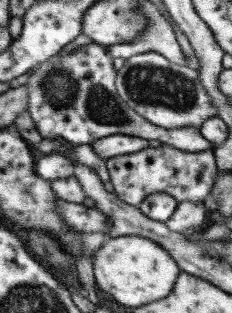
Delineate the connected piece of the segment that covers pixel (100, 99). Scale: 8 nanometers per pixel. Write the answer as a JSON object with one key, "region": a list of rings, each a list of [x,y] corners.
{"region":[[[91,43],[67,55],[51,56],[31,69],[25,85],[28,89],[26,111],[43,139],[60,140],[64,144],[87,145],[100,137],[125,134],[170,145],[184,152],[213,150],[195,127],[163,129],[137,115],[119,96],[114,86],[115,60],[106,53],[107,47]]]}

